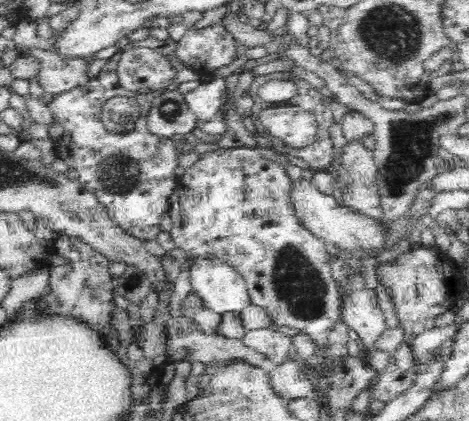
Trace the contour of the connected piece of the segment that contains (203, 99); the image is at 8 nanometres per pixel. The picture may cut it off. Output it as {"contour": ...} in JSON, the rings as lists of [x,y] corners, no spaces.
{"contour":[[[212,78],[208,82],[201,82],[198,88],[183,95],[188,109],[194,113],[198,122],[208,122],[216,118],[216,111],[222,106],[221,91],[226,84],[225,78]]]}

